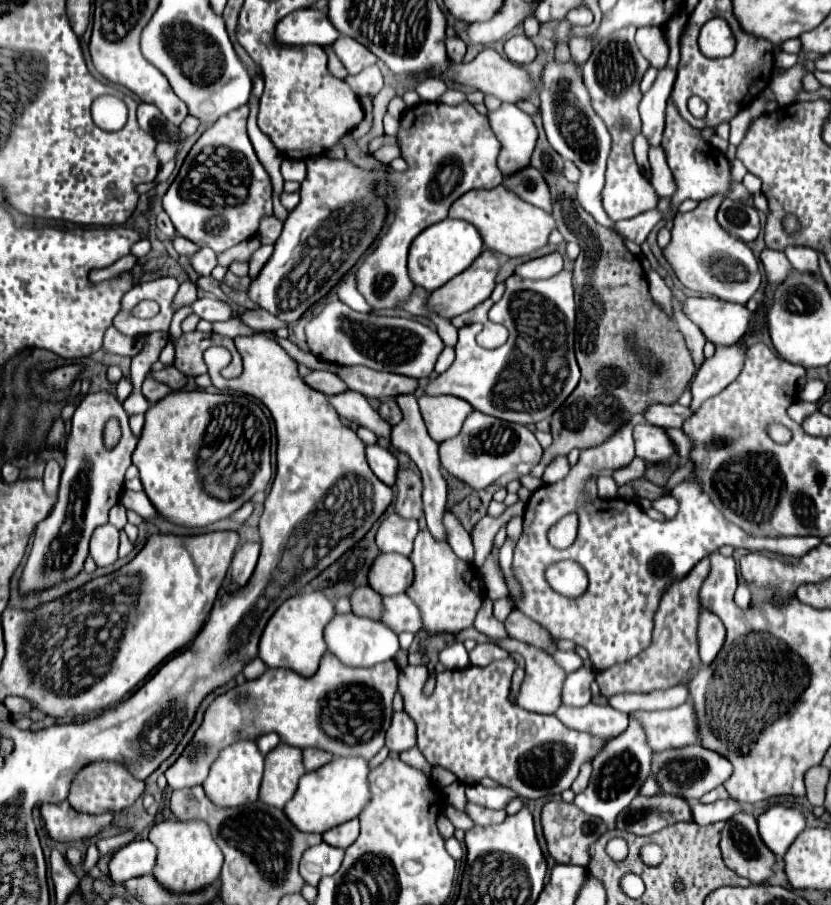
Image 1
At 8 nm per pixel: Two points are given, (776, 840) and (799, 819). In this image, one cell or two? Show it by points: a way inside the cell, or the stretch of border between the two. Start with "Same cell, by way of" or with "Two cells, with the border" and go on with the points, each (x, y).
Same cell, by way of (787, 831)

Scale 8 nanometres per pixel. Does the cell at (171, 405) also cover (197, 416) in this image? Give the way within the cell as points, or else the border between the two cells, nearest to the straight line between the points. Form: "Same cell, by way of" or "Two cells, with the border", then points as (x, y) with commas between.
Same cell, by way of (202, 405)

